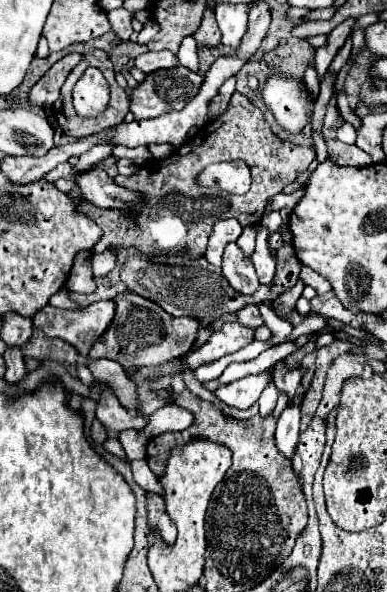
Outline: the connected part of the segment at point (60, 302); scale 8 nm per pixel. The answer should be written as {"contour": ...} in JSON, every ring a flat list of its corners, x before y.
{"contour":[[63,288,63,290,59,290,55,296,51,296,51,300,49,300,49,304,51,306,55,306,55,308,79,308,75,302,71,302,69,300,69,296,67,296,67,290]]}

